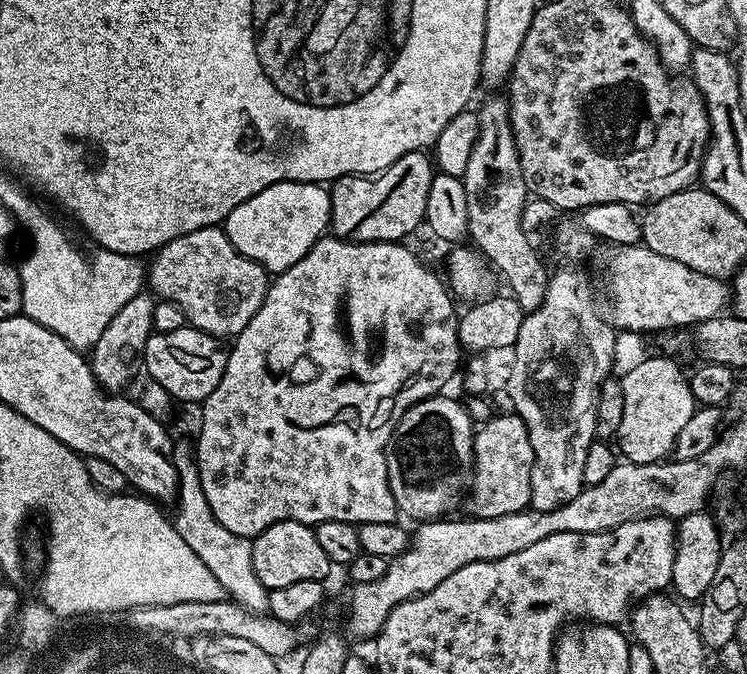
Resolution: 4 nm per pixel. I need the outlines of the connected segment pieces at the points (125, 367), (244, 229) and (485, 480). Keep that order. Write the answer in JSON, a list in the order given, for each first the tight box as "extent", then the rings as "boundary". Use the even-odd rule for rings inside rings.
[{"extent":[90,290,157,394],"boundary":[[[141,290],[137,296],[130,298],[114,318],[110,318],[110,326],[102,330],[102,338],[90,350],[92,372],[100,387],[109,393],[116,394],[135,378],[141,375],[144,362],[146,342],[152,337],[154,322],[154,308],[157,301],[147,291]]]},{"extent":[224,180,332,274],"boundary":[[[283,180],[266,190],[258,190],[254,198],[246,198],[224,219],[226,238],[246,258],[258,262],[269,274],[290,270],[294,262],[306,254],[329,231],[332,222],[332,194],[324,184],[307,184]]]},{"extent":[470,415,534,518],"boundary":[[[493,415],[492,418],[481,423],[474,432],[474,479],[470,485],[470,497],[472,496],[472,512],[473,517],[481,516],[482,518],[498,518],[502,514],[514,514],[515,512],[523,512],[531,505],[532,502],[532,467],[534,466],[534,450],[530,446],[530,434],[526,422],[522,422],[522,418],[518,415]]]}]

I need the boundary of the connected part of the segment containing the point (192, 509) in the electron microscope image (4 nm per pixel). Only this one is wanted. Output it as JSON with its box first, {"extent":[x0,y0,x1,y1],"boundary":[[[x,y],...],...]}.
{"extent":[170,436,269,613],"boundary":[[[188,436],[177,437],[172,443],[170,453],[178,470],[179,486],[176,495],[176,514],[172,521],[178,534],[208,566],[210,572],[218,578],[227,595],[234,602],[254,612],[265,613],[268,609],[269,589],[262,586],[254,574],[252,540],[242,535],[234,535],[226,526],[222,526],[210,509],[206,496],[202,493],[201,479],[196,464],[196,443]]]}

